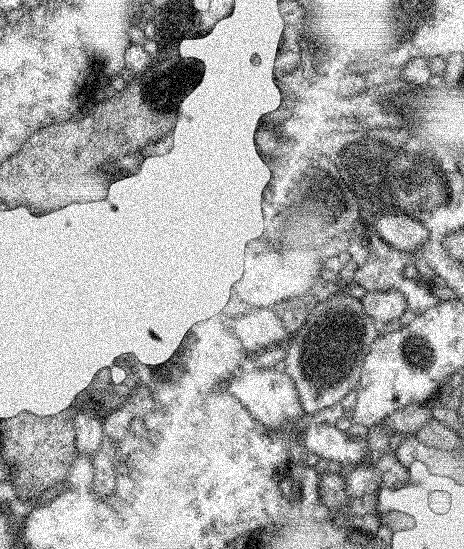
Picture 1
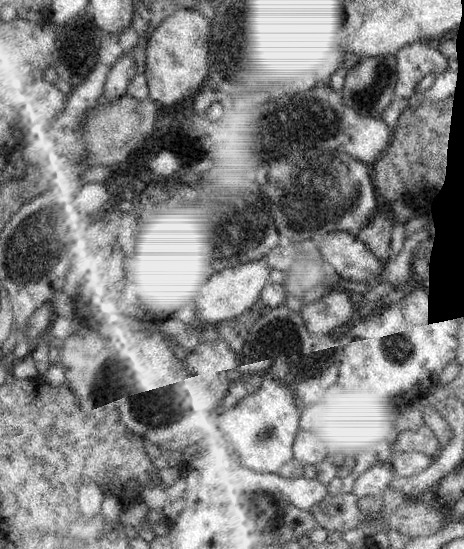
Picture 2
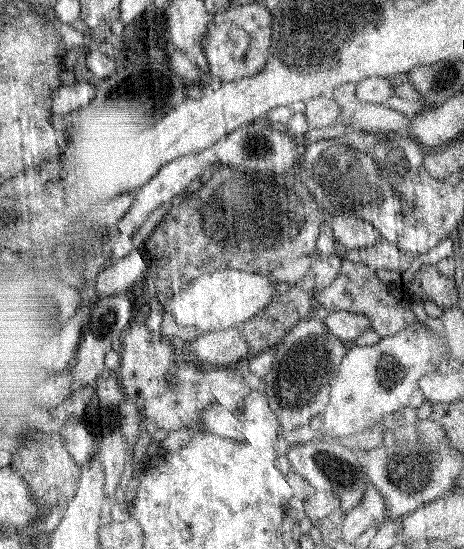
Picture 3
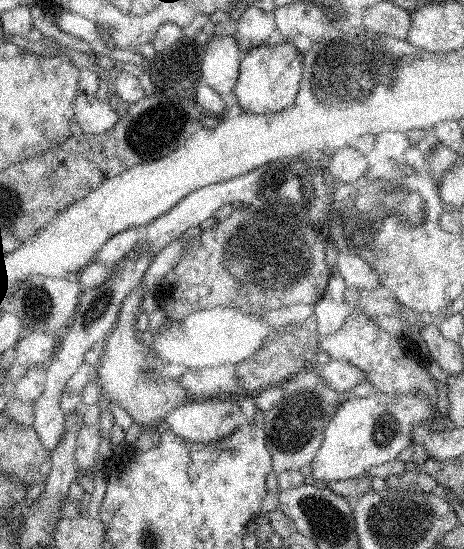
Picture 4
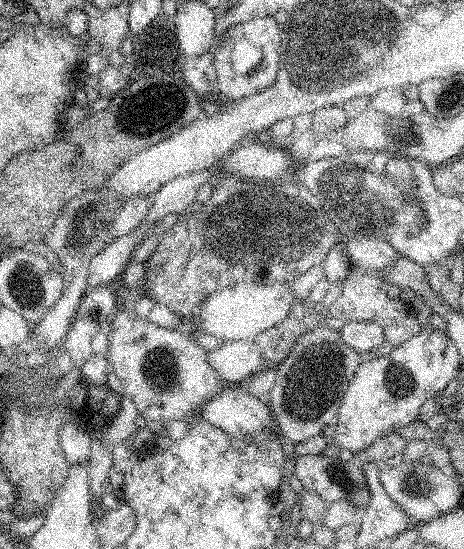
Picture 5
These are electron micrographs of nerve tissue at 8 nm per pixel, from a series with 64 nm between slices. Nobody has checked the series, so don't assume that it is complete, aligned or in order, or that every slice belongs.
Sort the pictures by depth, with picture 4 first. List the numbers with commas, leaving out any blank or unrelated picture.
4, 3, 5, 1, 2

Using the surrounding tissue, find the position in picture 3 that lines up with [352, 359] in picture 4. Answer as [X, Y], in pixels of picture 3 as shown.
[350, 311]

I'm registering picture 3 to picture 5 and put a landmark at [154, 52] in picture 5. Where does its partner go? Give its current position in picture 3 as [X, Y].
[144, 39]

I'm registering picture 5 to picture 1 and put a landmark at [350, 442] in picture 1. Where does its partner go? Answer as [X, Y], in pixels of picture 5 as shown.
[336, 470]

